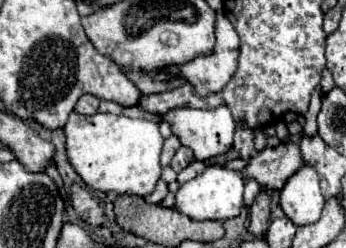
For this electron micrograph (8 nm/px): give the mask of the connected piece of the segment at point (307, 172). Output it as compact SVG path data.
M312 165L300 167L280 191L280 207L294 225L310 225L320 219L324 209L318 173Z

